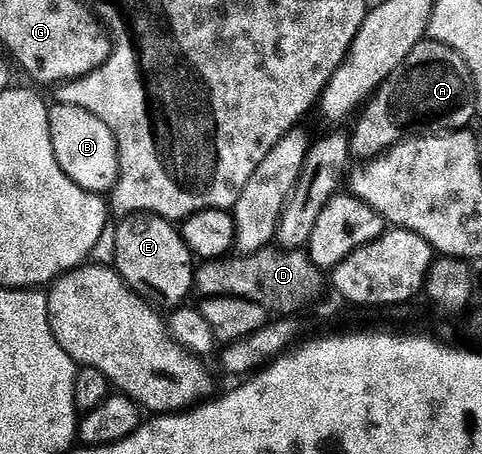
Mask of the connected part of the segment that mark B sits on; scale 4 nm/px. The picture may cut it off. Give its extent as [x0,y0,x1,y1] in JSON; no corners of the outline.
[49,104,119,195]

